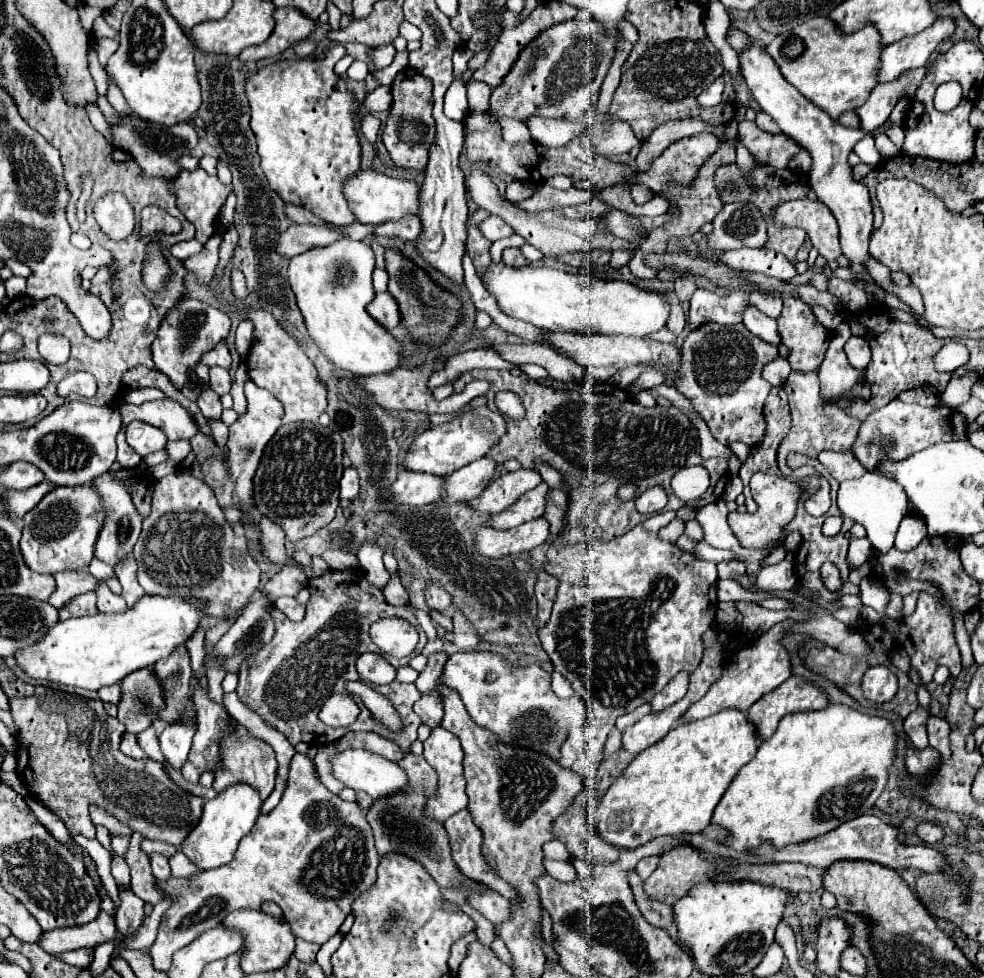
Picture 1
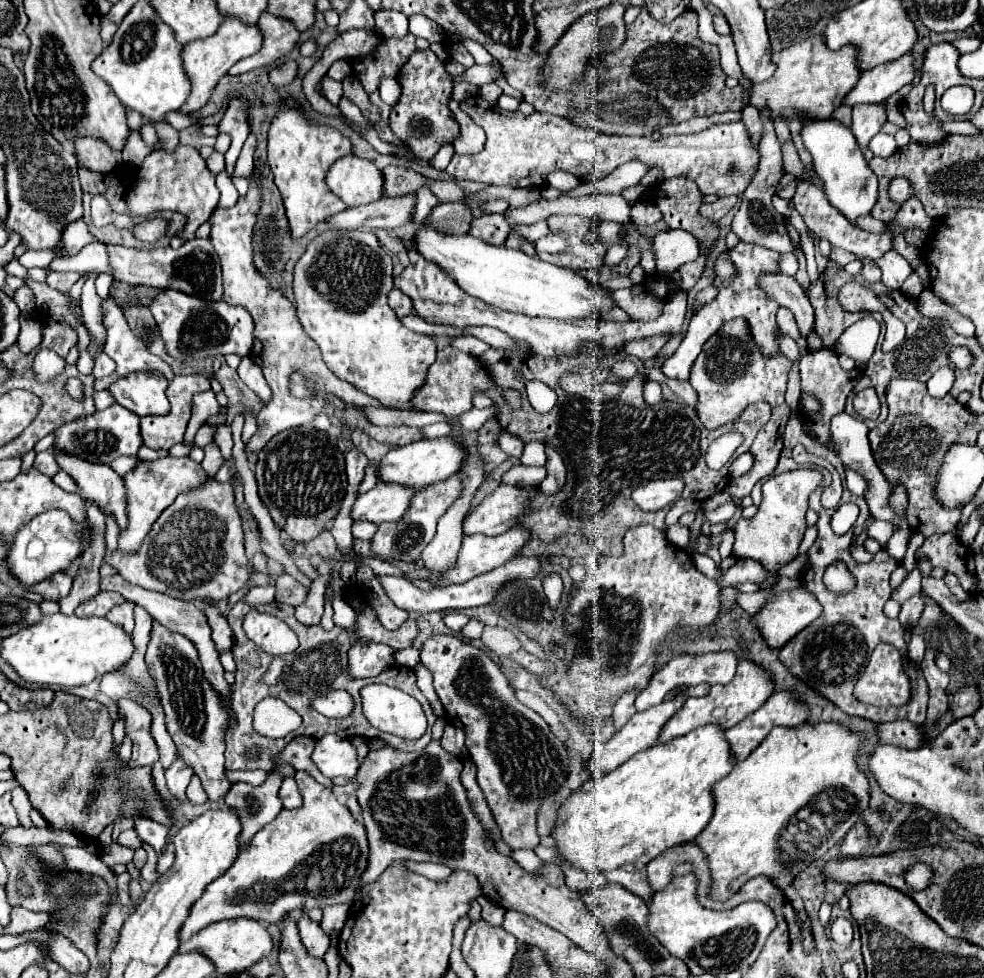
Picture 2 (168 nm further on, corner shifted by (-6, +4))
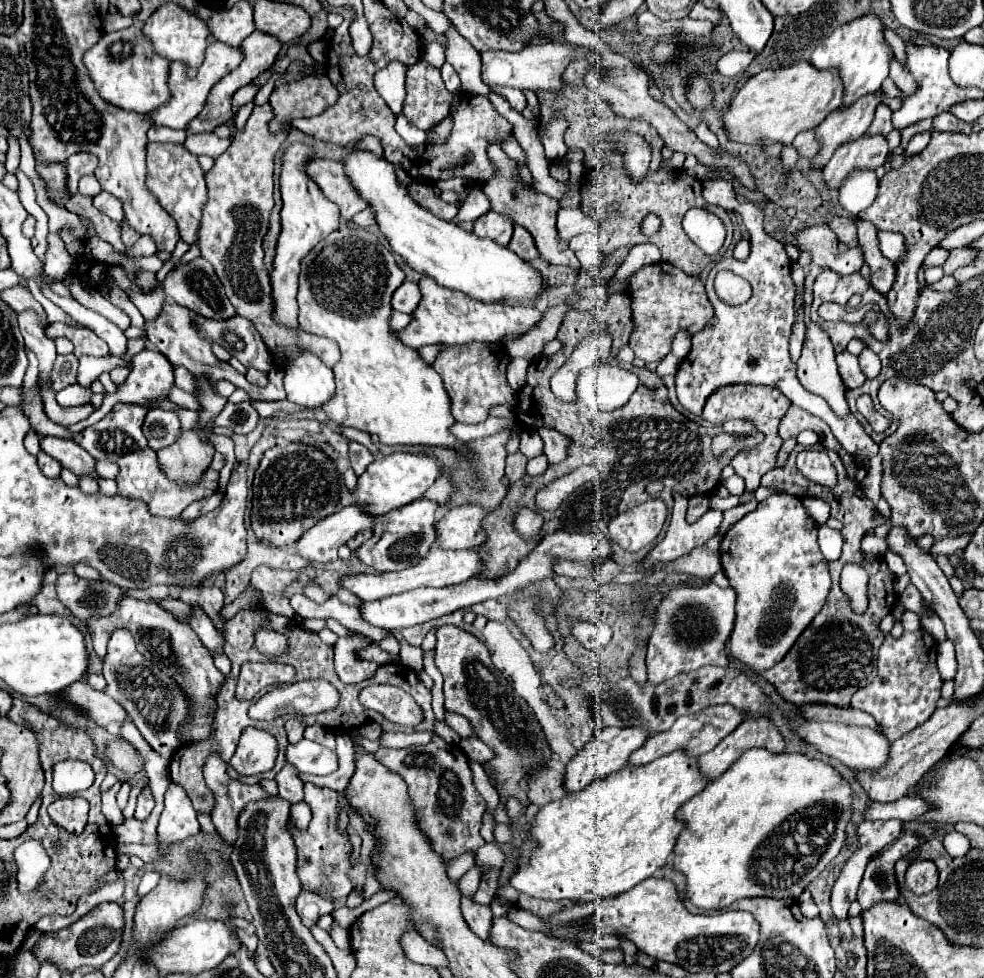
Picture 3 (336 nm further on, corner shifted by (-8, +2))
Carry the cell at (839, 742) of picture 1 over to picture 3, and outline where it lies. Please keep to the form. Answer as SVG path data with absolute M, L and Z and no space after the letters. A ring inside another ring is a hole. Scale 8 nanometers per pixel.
M751 748L747 750L723 776L715 778L707 788L703 788L699 794L695 794L685 806L683 806L683 820L687 820L687 832L679 836L679 844L675 844L673 852L673 864L679 872L687 876L687 896L697 908L705 910L721 910L731 906L739 898L747 896L769 896L769 898L793 898L797 900L801 892L807 888L811 880L815 880L821 870L839 854L839 850L845 844L845 830L853 816L853 790L849 782L829 764L807 758L805 754L787 754L787 752L769 752L767 748Z

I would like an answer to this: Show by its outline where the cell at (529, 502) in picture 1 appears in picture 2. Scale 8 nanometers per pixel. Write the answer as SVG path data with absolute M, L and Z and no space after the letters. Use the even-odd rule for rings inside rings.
M499 484L499 488L485 496L463 520L463 534L497 536L517 526L523 510L529 508L529 492L517 486Z

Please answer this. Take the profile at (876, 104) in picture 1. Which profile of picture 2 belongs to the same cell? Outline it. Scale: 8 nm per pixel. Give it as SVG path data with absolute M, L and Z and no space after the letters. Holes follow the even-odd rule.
M859 104L853 106L851 132L861 148L867 148L871 138L881 132L883 122L887 120L885 104Z

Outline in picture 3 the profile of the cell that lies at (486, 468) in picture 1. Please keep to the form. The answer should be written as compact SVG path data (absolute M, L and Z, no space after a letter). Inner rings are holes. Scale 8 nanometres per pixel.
M419 498L419 500L413 500L411 504L405 504L403 508L397 508L379 516L373 528L373 538L357 550L357 556L377 572L397 572L413 564L419 564L427 556L431 544L435 542L437 508L439 504L435 500Z

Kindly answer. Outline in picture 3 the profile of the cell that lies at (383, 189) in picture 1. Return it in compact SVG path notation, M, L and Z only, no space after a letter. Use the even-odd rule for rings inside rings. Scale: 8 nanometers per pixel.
M317 158L309 162L307 174L319 184L323 194L341 208L341 216L345 220L351 220L357 212L367 208L367 202L351 184L343 162Z

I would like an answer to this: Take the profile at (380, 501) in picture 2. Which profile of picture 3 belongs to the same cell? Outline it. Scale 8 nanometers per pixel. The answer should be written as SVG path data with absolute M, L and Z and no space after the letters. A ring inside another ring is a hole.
M351 504L319 520L303 534L303 538L299 538L295 548L303 558L315 564L335 562L339 546L363 530L373 530L375 518L377 516L363 512L359 504Z

